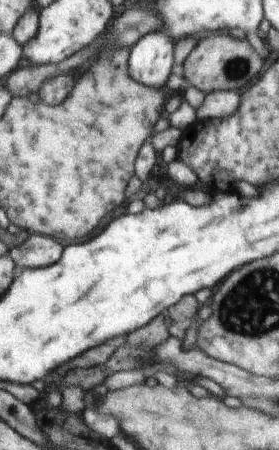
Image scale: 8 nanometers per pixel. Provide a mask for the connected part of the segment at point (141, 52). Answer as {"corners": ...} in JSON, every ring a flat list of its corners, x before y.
{"corners":[[164,31,145,34,129,50,128,70,137,83,165,87,175,65,175,42]]}

